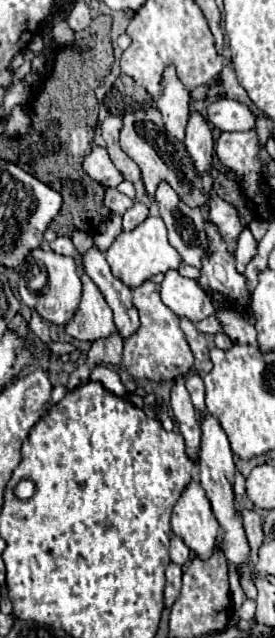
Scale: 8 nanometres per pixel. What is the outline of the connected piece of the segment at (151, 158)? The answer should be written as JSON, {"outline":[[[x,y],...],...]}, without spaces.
{"outline":[[[157,108],[145,110],[145,112],[133,112],[123,116],[123,130],[121,130],[121,148],[137,162],[141,168],[141,178],[145,182],[147,194],[153,198],[153,190],[161,182],[169,182],[173,190],[177,190],[179,198],[193,208],[201,208],[209,202],[211,190],[213,190],[213,178],[209,172],[197,174],[197,168],[193,166],[193,160],[189,158],[185,144],[177,142],[177,138],[169,138],[165,134],[165,124],[161,120],[161,112]]]}

